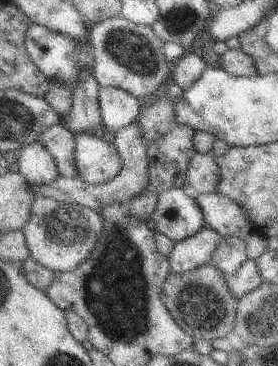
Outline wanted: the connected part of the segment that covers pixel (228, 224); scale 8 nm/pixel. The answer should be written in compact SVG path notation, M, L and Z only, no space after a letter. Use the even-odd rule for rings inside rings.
M195 189L191 191L203 208L205 227L219 232L223 237L237 236L245 241L249 238L254 225L235 200L217 191L208 194L196 193Z

